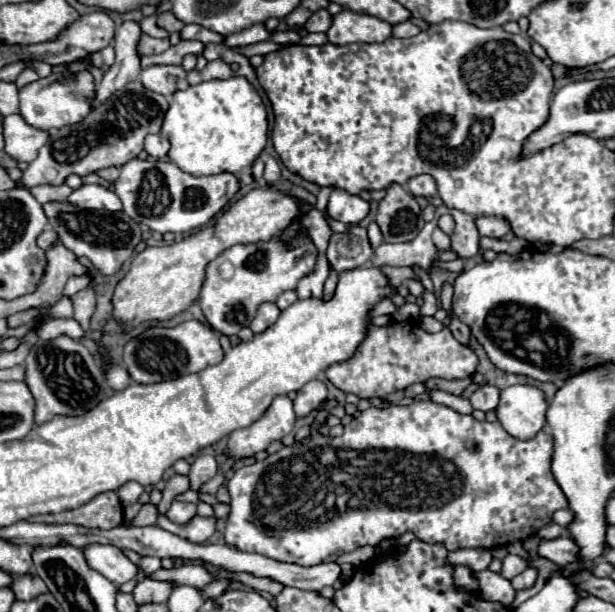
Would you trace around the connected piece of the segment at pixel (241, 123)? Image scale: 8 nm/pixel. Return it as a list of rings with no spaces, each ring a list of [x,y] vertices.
[[[245,77],[203,81],[173,93],[161,135],[169,139],[169,159],[191,175],[241,173],[253,165],[267,143],[267,109]]]

